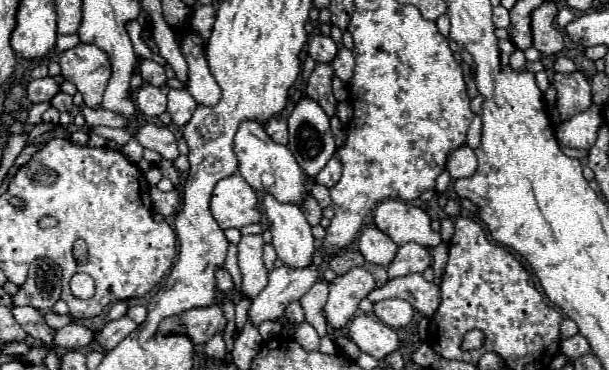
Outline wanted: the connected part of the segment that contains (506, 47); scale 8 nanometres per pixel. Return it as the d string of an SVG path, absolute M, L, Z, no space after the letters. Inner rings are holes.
M509 39L499 40L498 46L500 48L500 60L502 67L509 64L510 55L516 50L515 45Z

